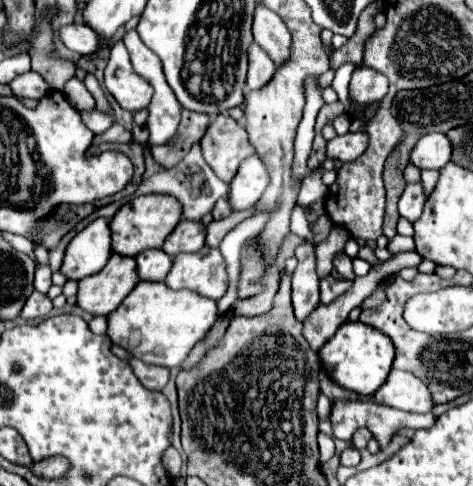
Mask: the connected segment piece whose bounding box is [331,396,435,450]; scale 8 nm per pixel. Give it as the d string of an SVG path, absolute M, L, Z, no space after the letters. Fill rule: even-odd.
M361 396L357 402L347 402L347 400L335 402L333 410L331 410L331 424L333 424L333 436L339 440L345 440L345 442L351 442L351 436L357 428L369 428L371 434L375 436L375 440L379 442L379 448L383 450L389 444L391 434L395 434L399 428L413 428L413 430L431 428L435 424L435 416L433 414L411 414L411 412L395 410L389 406L377 404L371 396L369 398Z

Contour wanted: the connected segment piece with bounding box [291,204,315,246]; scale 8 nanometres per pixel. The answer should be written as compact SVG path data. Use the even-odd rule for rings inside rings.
M295 204L293 212L291 212L291 232L309 240L315 246L313 234L312 232L309 232L307 212L309 212L309 208L299 208L299 206Z

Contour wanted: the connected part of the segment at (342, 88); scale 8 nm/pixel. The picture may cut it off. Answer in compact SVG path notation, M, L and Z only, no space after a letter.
M345 64L345 66L341 66L341 68L335 72L335 78L333 78L333 82L331 82L331 88L337 92L339 100L344 104L345 114L347 114L351 121L353 120L353 117L349 115L350 106L349 102L347 102L347 86L349 86L349 80L351 80L353 70L355 70L353 64Z

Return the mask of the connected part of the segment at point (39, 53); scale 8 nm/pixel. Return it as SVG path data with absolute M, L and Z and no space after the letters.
M43 20L41 32L37 34L37 38L29 46L33 46L33 48L29 48L29 54L33 60L31 68L35 72L39 72L43 76L43 80L47 80L47 84L53 90L63 90L65 82L75 76L75 64L71 64L69 60L61 60L61 58L51 56L53 32L51 32L47 20Z

